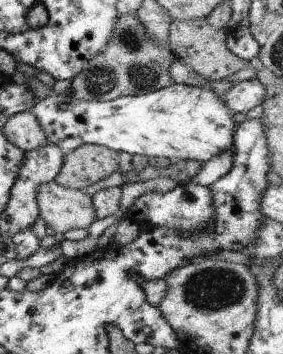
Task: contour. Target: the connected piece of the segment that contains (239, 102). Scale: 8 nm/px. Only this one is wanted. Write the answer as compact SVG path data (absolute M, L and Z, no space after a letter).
M256 79L241 81L230 87L224 94L224 104L230 114L242 114L250 108L262 104L265 97L264 86Z

